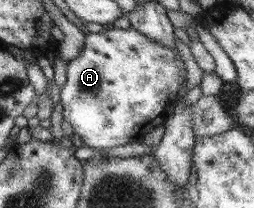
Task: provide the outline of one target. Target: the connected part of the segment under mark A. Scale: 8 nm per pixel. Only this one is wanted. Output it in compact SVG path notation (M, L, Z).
M136 29L89 32L79 55L67 64L67 80L60 90L63 119L73 127L85 146L108 148L143 141L145 135L171 117L179 101L178 91L185 82L185 73L178 51L155 43Z

